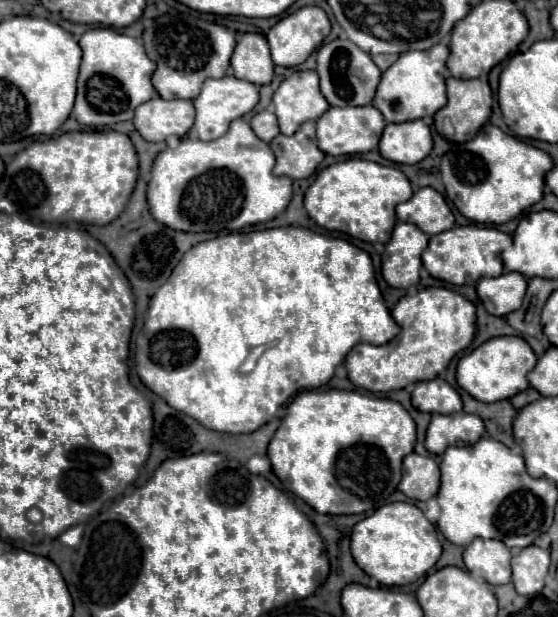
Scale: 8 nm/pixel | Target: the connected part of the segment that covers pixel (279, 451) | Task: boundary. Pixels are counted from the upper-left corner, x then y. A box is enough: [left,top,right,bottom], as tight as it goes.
[268,390,416,514]

